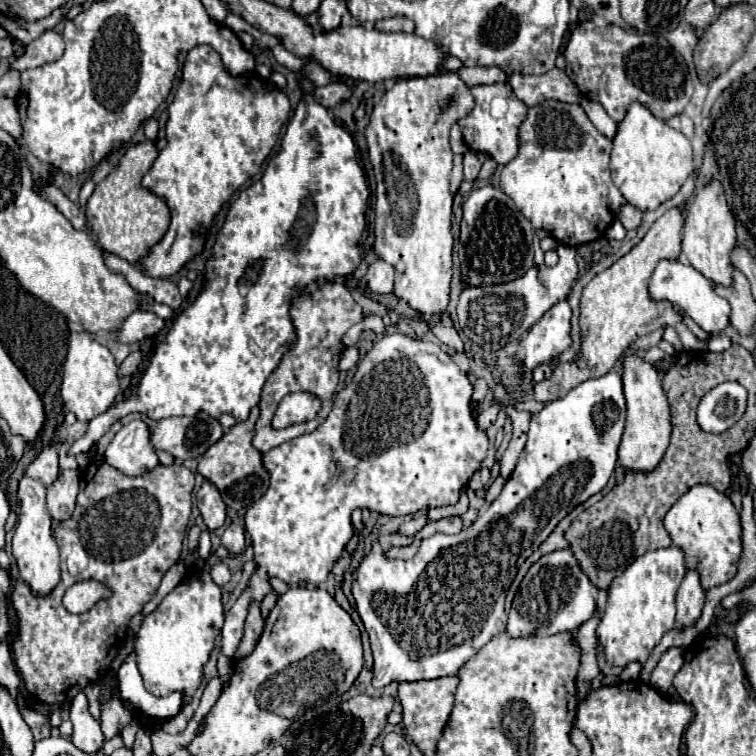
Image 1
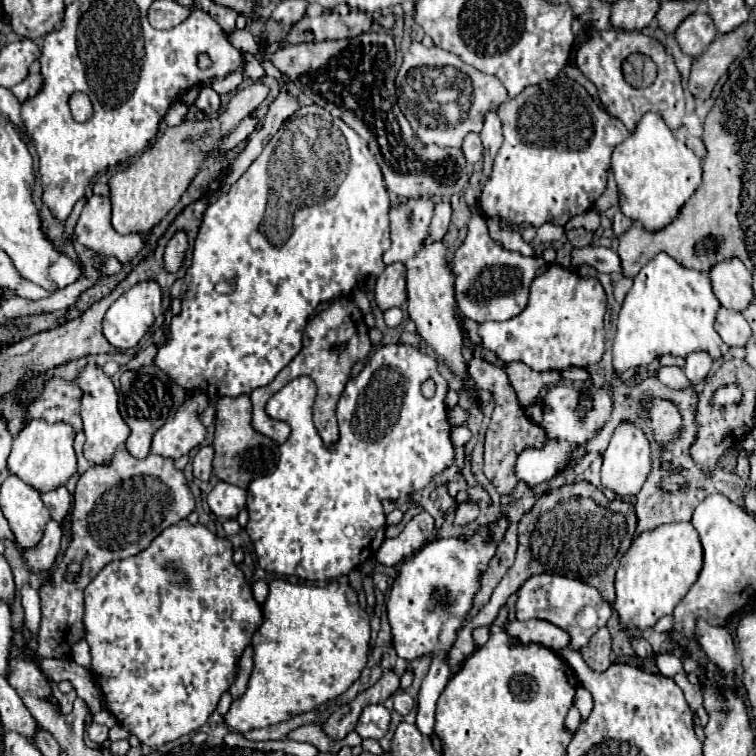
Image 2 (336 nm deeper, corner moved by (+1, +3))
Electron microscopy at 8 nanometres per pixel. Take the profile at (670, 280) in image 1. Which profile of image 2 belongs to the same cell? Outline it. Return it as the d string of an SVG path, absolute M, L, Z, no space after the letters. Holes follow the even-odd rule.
M720 307L720 309L718 309L714 329L718 331L718 335L722 337L722 341L724 341L726 345L744 347L746 341L748 341L748 337L750 337L750 325L748 325L746 319L742 317L742 313L730 311L730 309L726 309L726 307Z

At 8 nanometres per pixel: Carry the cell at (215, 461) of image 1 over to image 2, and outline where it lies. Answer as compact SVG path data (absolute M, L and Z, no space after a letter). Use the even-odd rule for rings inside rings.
M248 395L230 399L230 397L222 397L216 403L216 433L214 433L214 475L220 481L238 485L238 487L248 487L250 481L270 475L276 465L278 465L278 443L274 443L272 439L256 433L250 427L250 419L252 419L252 403Z

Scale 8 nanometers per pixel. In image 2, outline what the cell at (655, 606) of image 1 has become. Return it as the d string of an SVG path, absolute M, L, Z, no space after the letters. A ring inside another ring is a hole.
M670 523L656 527L652 531L644 531L634 539L634 545L626 551L626 555L620 561L620 567L616 571L616 601L614 609L620 615L620 627L626 631L638 629L650 629L656 625L656 621L664 615L670 615L678 601L688 593L688 589L698 579L698 573L702 569L702 545L698 539L696 529L688 523Z

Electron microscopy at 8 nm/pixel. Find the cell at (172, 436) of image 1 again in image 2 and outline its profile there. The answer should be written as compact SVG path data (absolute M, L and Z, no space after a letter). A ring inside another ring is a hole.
M204 393L191 396L178 413L154 433L152 453L178 459L200 447L206 439L206 427L200 421L200 412L212 404Z

